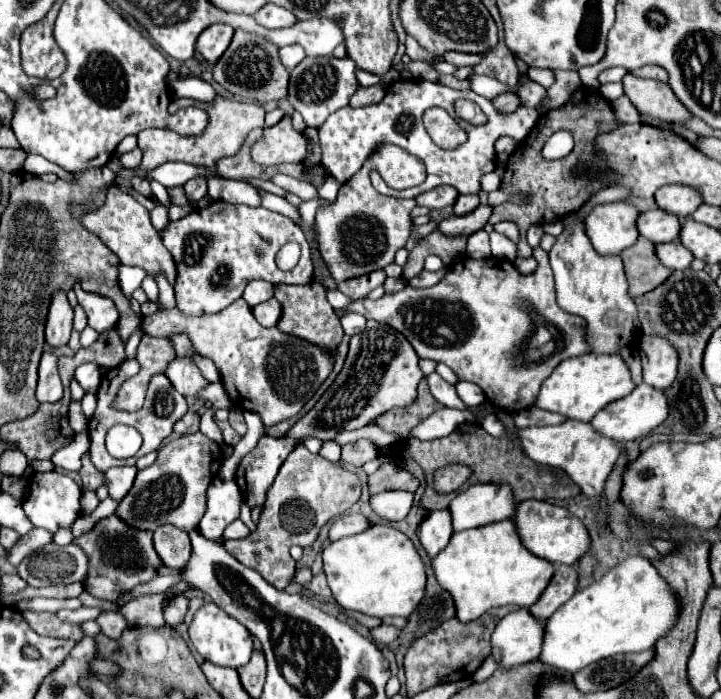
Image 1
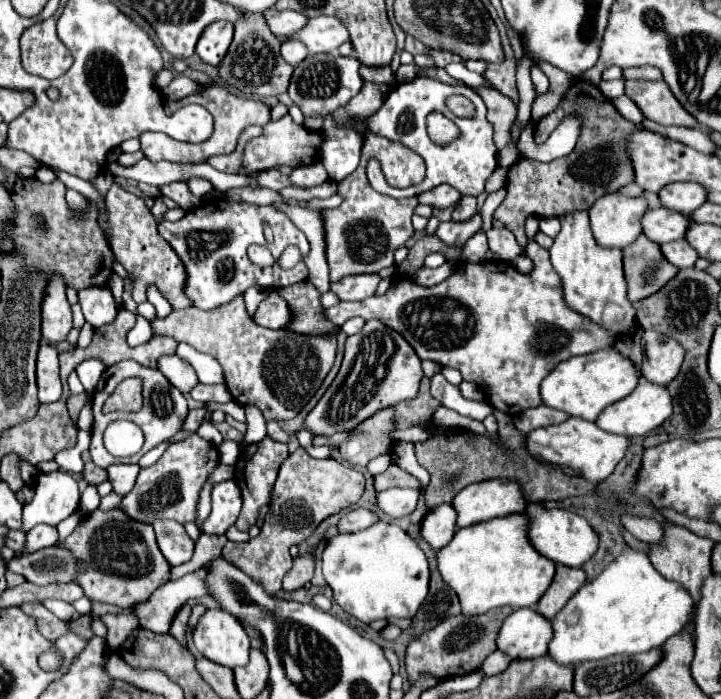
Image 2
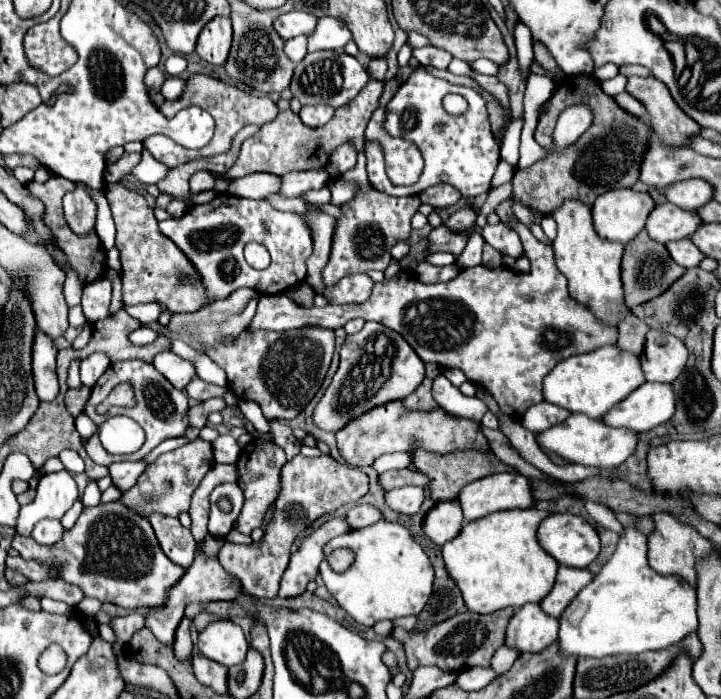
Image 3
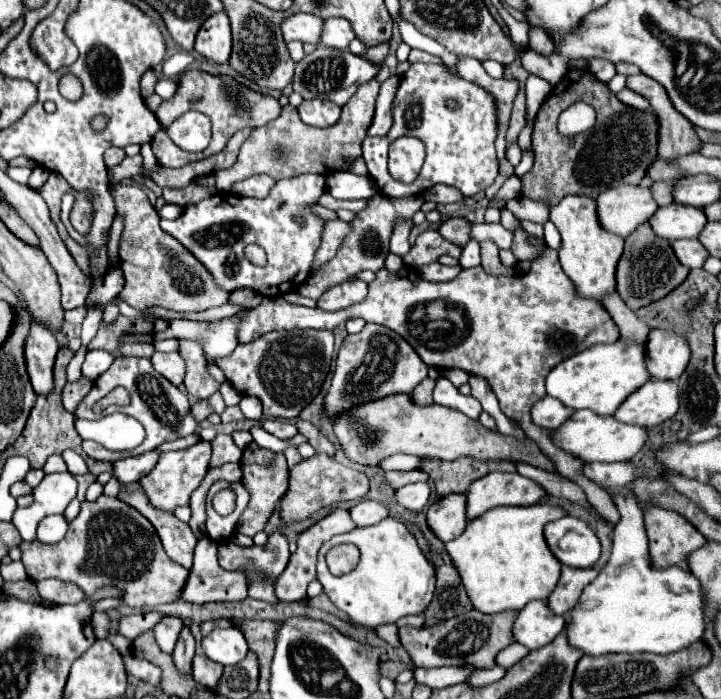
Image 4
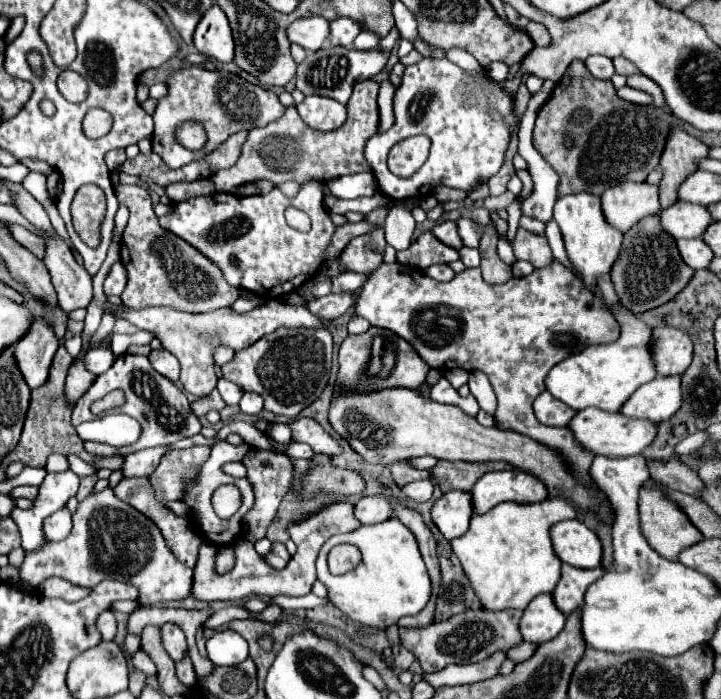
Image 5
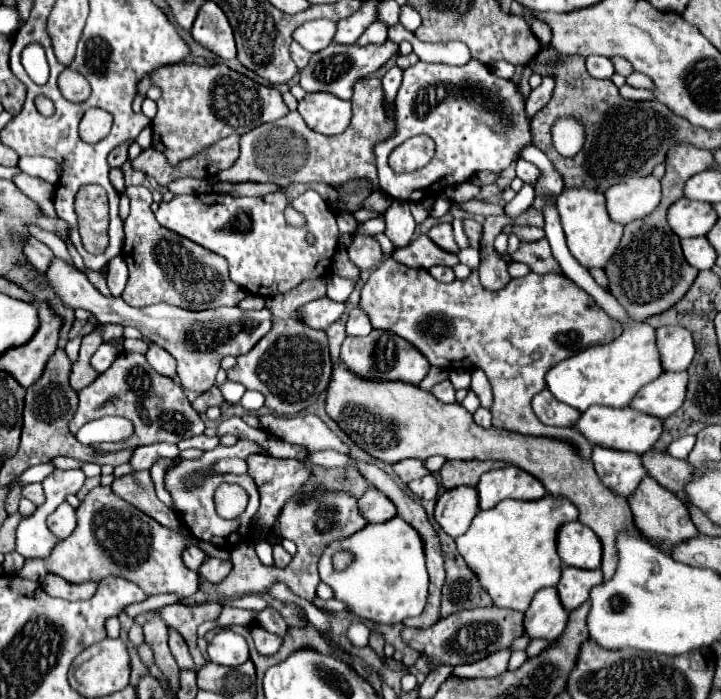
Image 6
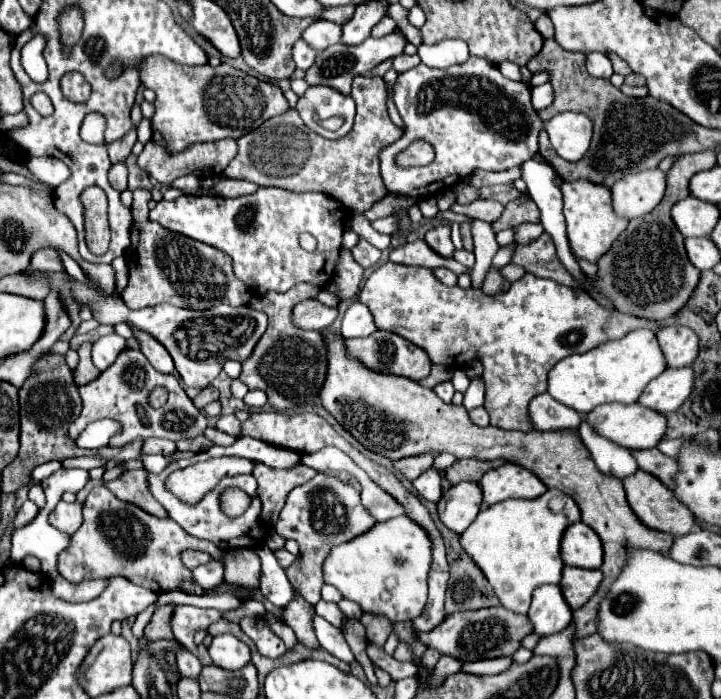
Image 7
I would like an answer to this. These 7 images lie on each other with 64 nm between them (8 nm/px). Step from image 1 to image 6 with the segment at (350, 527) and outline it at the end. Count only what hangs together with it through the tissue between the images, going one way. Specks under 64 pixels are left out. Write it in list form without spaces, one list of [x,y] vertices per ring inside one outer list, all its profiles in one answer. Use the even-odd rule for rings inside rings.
[[[376,488],[366,490],[366,494],[358,500],[358,510],[360,516],[366,522],[386,522],[396,516],[396,506]]]

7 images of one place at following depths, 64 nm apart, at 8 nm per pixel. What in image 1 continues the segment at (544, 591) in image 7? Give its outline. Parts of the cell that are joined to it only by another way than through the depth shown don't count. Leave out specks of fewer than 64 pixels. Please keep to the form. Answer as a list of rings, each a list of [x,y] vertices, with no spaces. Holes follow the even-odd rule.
[[[526,608],[504,616],[492,632],[492,658],[498,662],[500,670],[512,670],[534,662],[542,648],[544,628],[536,618],[530,616]]]

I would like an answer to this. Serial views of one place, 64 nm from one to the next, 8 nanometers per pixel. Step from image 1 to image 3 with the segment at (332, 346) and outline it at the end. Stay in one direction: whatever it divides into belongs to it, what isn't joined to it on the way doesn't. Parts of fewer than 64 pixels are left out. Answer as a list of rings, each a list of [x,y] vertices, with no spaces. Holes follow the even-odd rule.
[[[302,282],[302,286],[298,284],[298,286],[288,288],[288,290],[286,290],[286,296],[292,298],[292,302],[296,302],[296,304],[300,304],[300,306],[304,306],[304,308],[312,308],[312,306],[314,306],[314,296],[316,296],[316,292],[314,292],[314,288],[312,288],[308,282]]]

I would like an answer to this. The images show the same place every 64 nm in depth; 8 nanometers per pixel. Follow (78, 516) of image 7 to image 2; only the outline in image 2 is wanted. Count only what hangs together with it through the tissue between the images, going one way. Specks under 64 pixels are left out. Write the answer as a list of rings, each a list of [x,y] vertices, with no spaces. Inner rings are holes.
[[[40,524],[40,526],[32,528],[32,530],[28,530],[28,534],[26,534],[26,544],[24,544],[20,556],[26,556],[26,554],[36,552],[36,550],[40,550],[40,548],[52,546],[52,544],[56,544],[56,542],[58,542],[58,532],[56,532],[56,528],[46,526],[46,524]]]

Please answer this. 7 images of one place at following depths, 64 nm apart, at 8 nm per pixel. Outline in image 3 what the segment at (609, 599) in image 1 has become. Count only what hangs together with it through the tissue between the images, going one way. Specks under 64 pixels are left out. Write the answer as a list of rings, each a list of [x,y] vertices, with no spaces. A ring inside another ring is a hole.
[[[624,528],[624,536],[620,538],[614,556],[602,566],[598,576],[594,576],[594,580],[584,590],[580,590],[580,594],[570,602],[558,620],[558,648],[562,656],[604,658],[612,654],[640,654],[648,650],[660,650],[678,644],[684,636],[696,630],[696,590],[676,576],[662,576],[652,570],[646,560],[646,536],[634,528]]]

